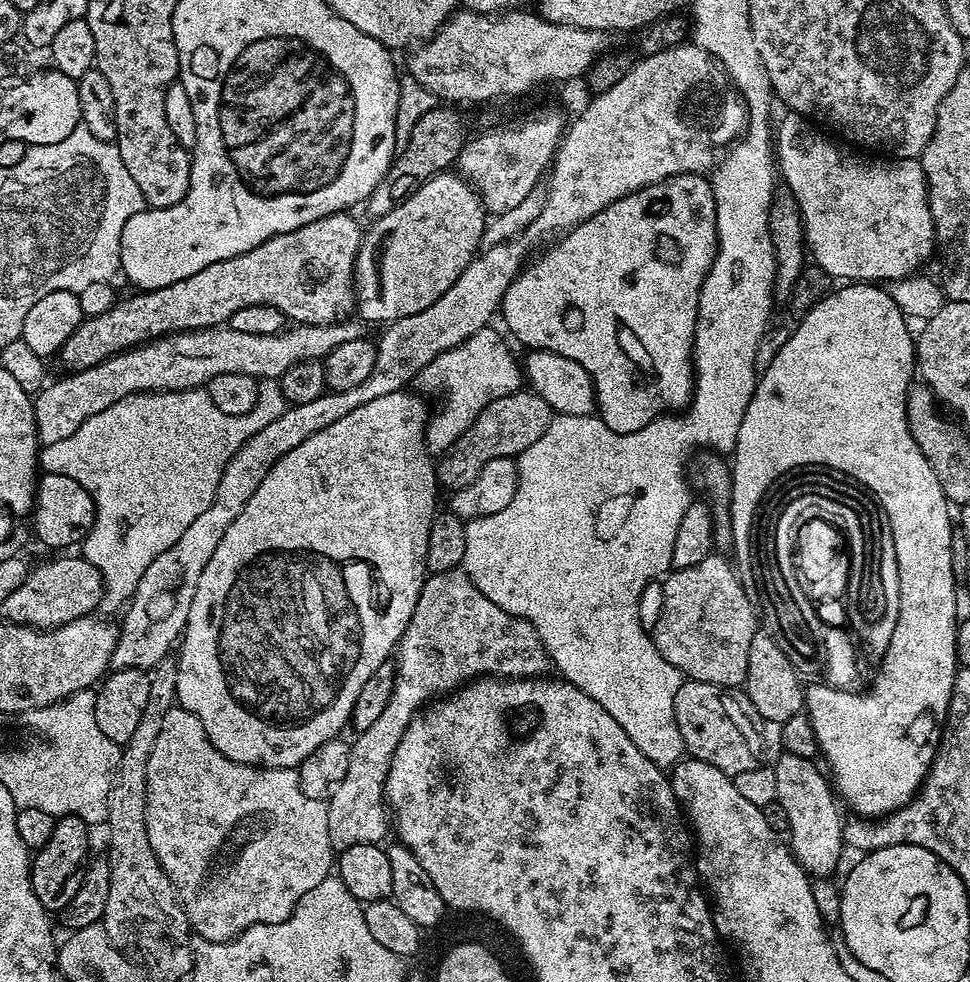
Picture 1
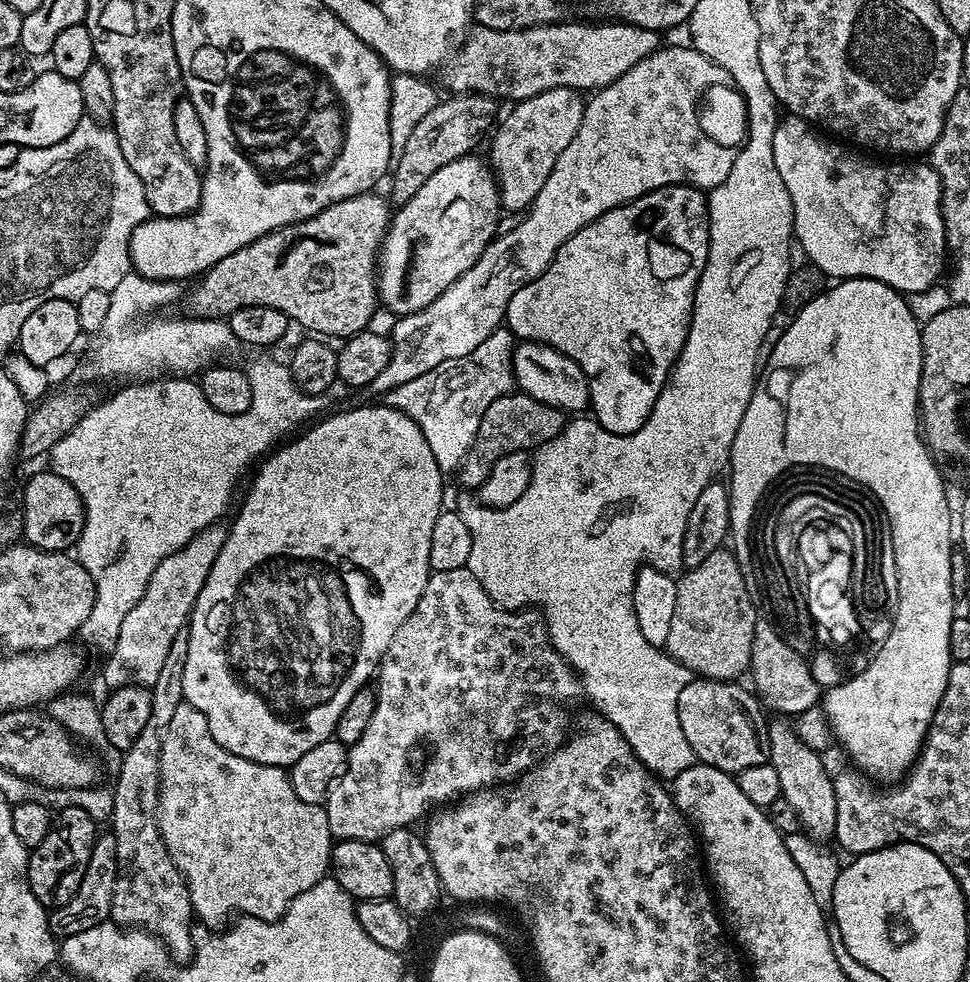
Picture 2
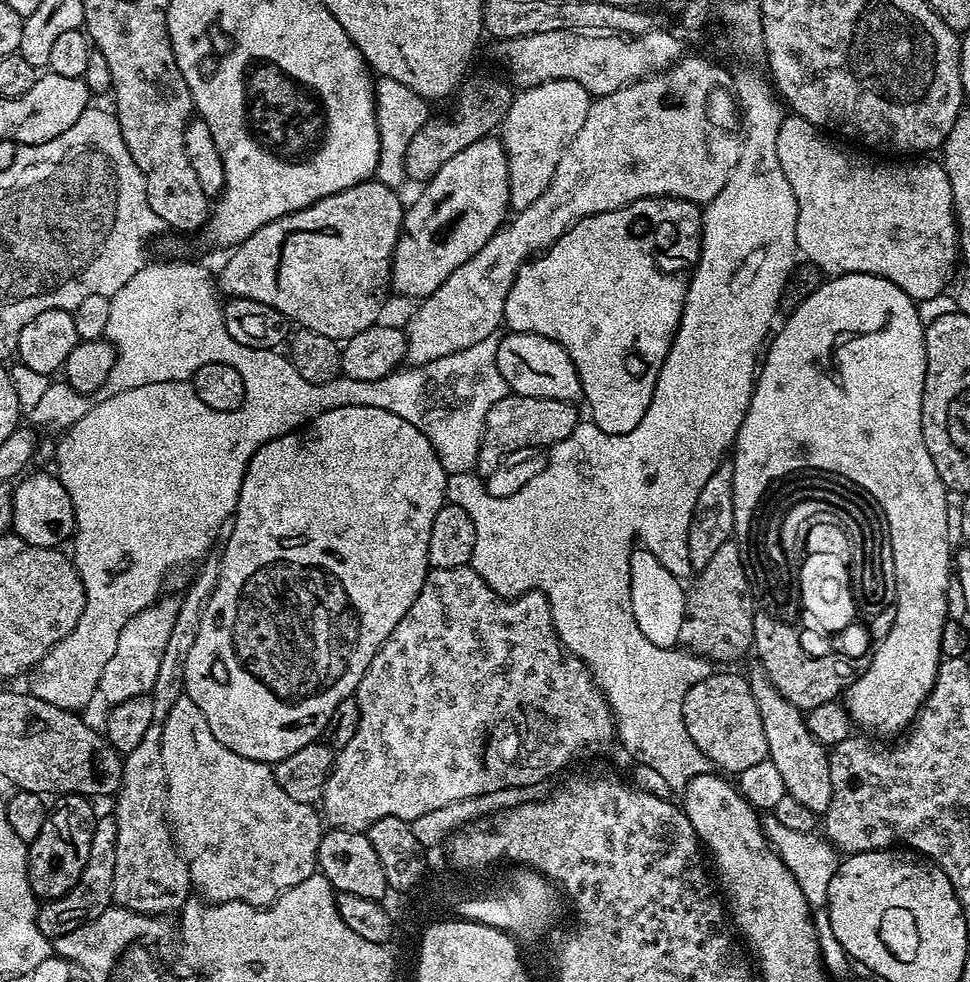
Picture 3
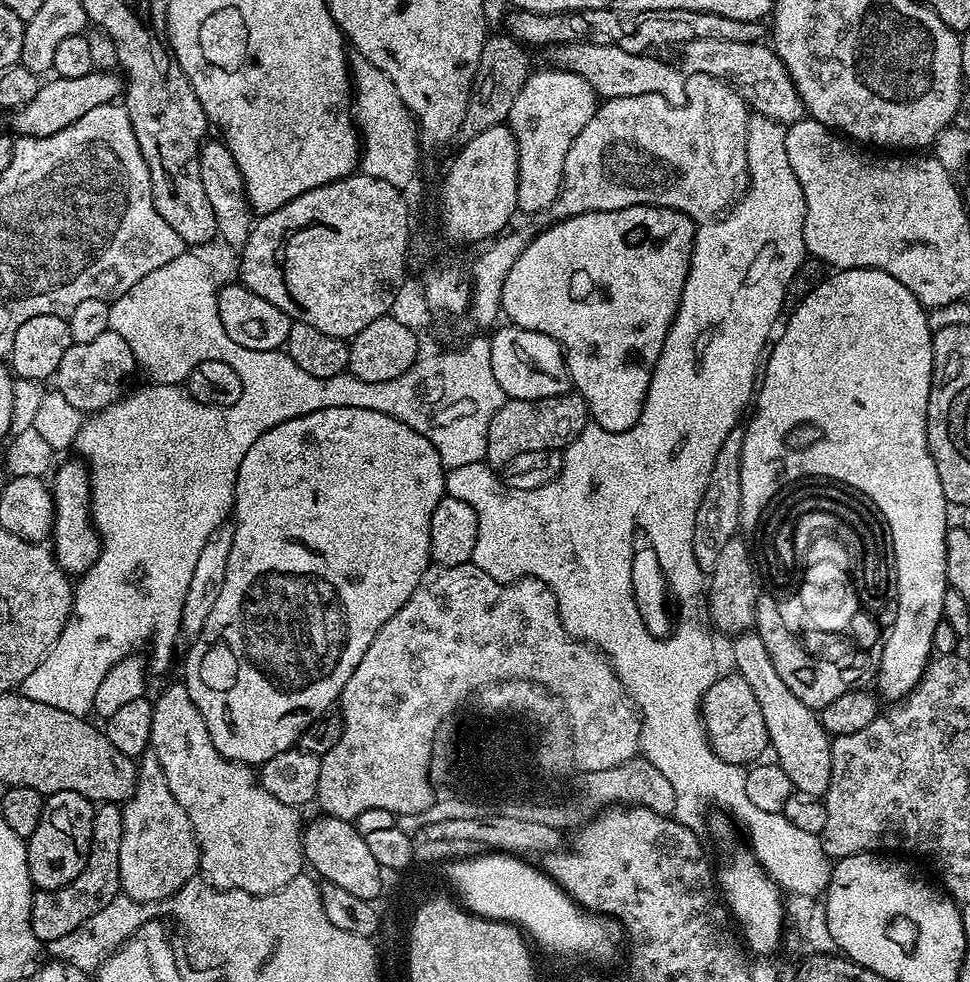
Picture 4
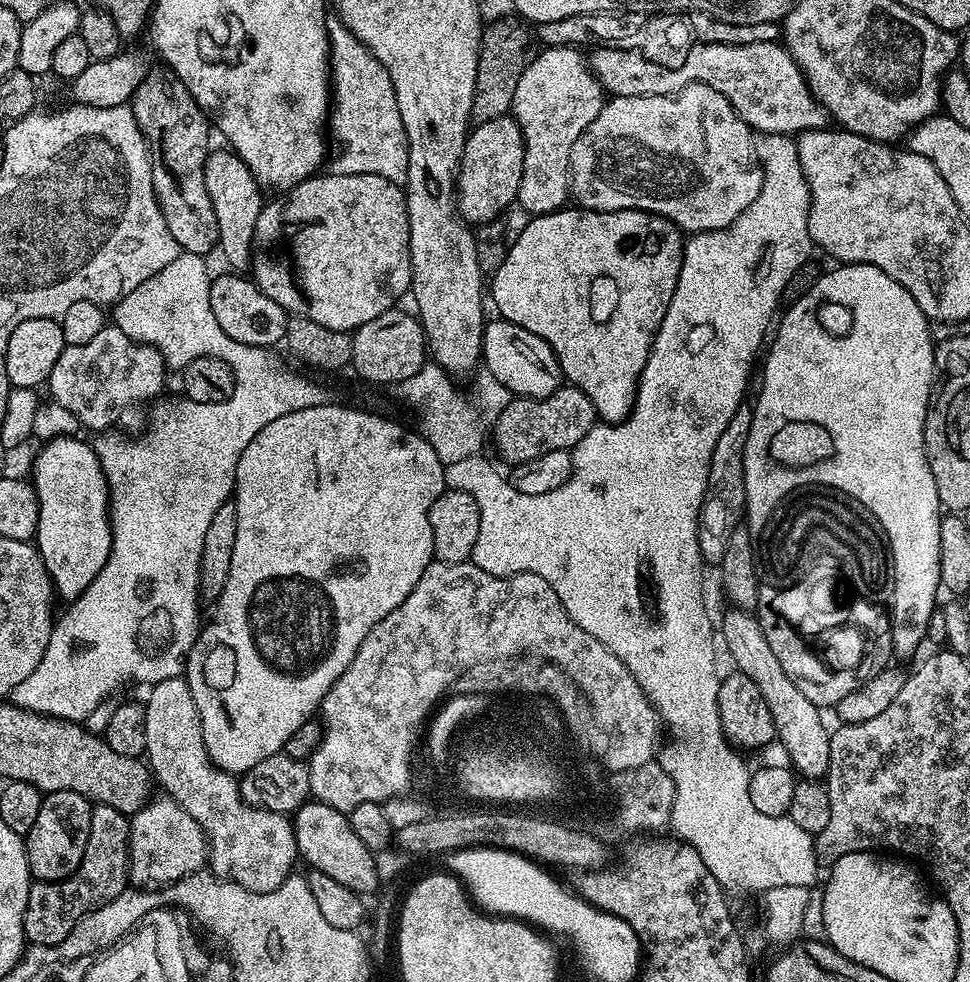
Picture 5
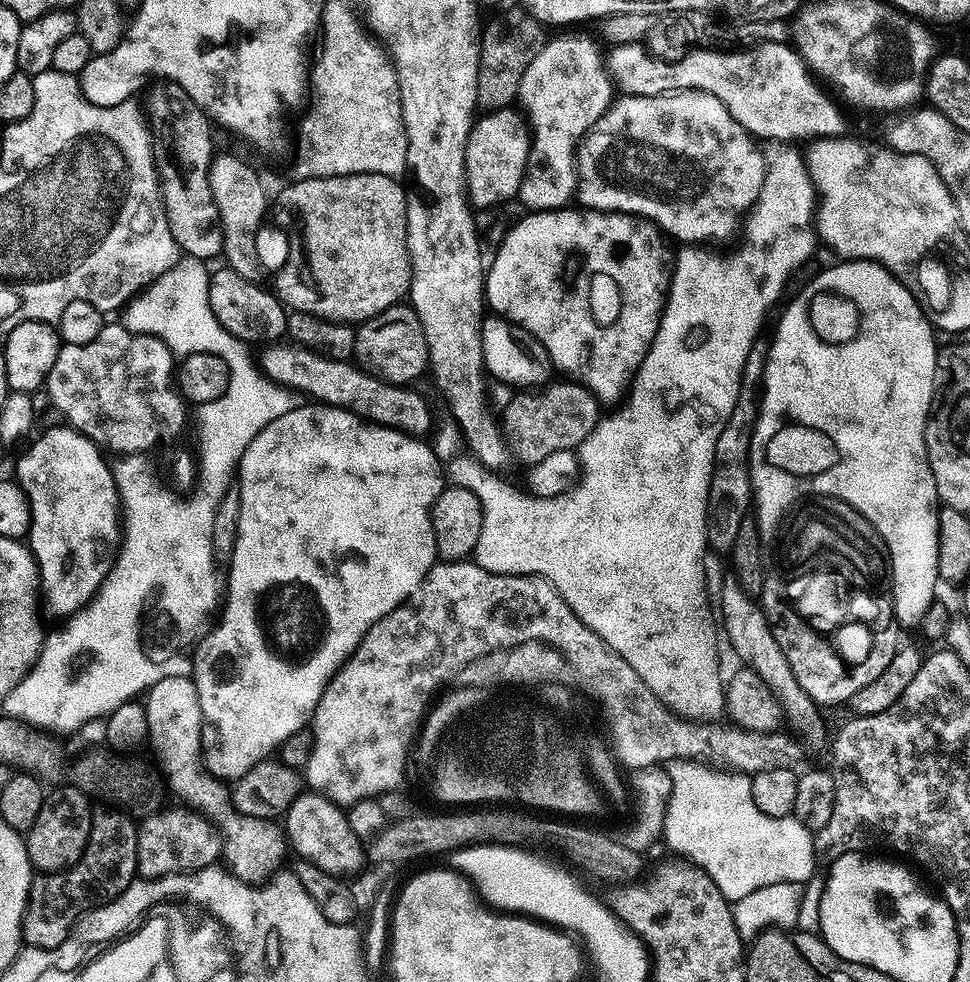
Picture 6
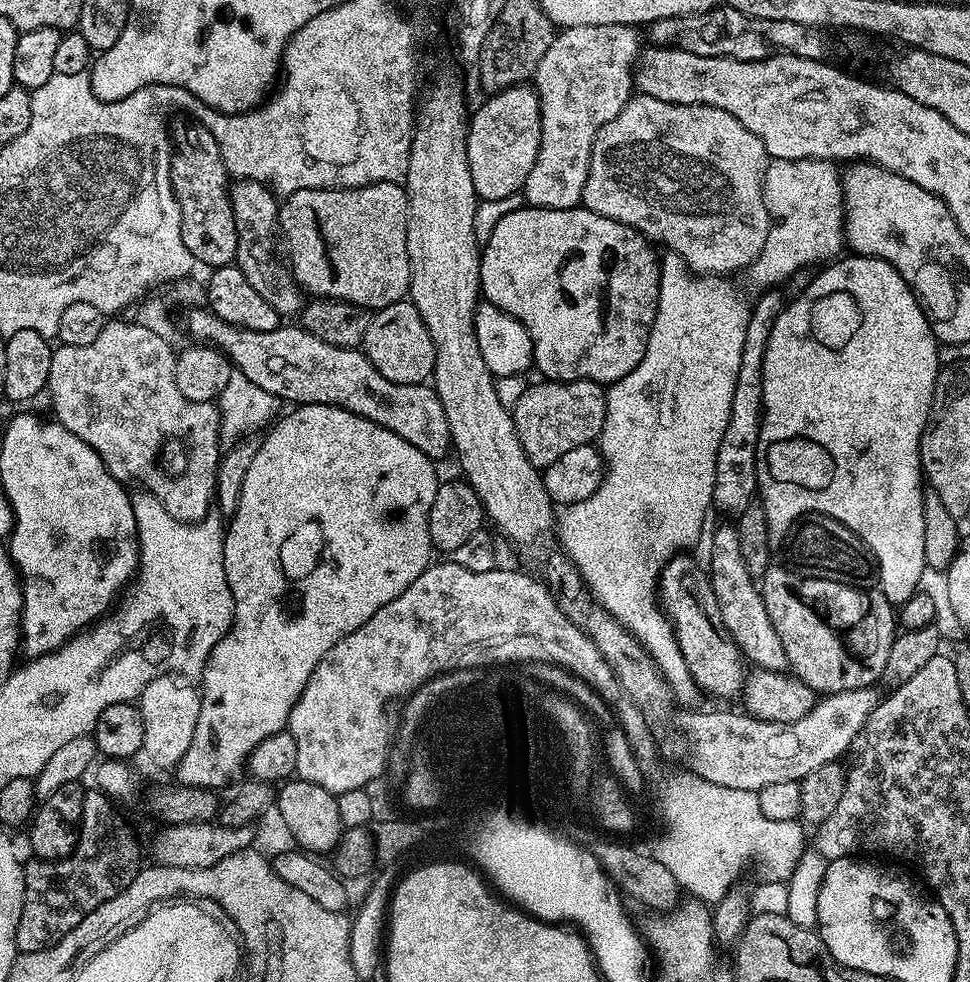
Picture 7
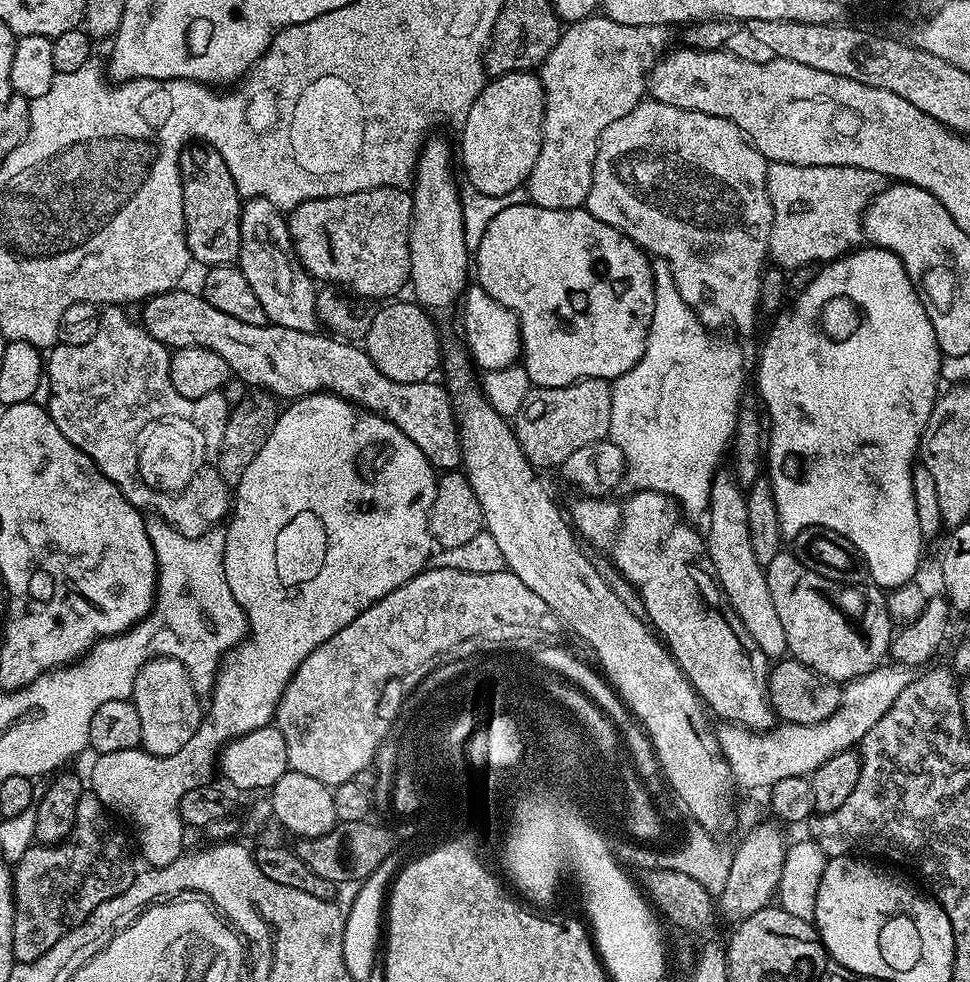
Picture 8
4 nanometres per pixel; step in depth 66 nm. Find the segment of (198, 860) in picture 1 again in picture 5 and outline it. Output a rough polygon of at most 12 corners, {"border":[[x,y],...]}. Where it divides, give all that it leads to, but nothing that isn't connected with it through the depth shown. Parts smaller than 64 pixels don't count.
{"border":[[187,679],[151,685],[146,763],[200,824],[213,876],[273,892],[298,864],[285,813],[208,756]]}

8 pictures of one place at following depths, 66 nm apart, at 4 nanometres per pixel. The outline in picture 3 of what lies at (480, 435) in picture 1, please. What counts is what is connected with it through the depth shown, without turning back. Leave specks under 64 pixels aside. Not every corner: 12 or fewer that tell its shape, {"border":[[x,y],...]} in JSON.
{"border":[[502,397],[484,419],[481,465],[547,449],[578,423],[575,403]]}

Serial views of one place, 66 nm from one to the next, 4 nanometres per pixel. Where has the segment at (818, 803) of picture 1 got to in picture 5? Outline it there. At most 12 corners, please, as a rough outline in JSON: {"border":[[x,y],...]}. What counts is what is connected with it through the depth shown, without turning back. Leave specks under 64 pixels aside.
{"border":[[748,610],[718,624],[735,671],[758,686],[787,763],[827,777],[830,728],[786,678]]}

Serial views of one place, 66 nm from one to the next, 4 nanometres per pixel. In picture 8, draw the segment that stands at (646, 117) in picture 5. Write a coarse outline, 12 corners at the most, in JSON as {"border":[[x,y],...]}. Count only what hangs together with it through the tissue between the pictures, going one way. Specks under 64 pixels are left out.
{"border":[[651,98],[598,142],[586,210],[752,332],[768,165]]}

